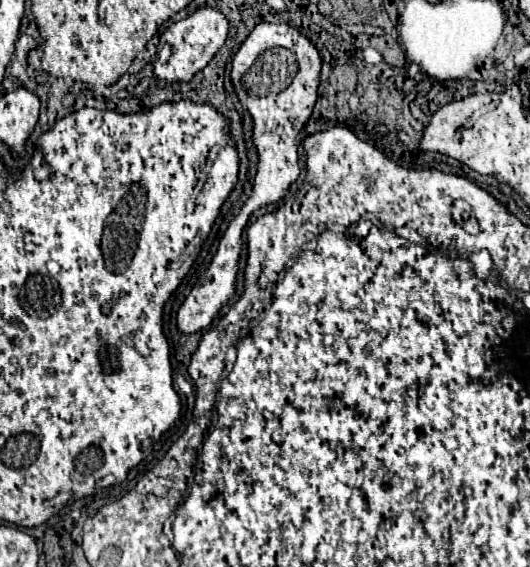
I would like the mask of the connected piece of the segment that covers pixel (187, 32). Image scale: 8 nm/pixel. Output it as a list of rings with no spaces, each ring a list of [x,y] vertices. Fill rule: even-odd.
[[[198,8],[192,16],[186,20],[174,22],[162,36],[160,36],[160,48],[168,46],[168,56],[158,58],[154,64],[154,78],[158,88],[166,88],[166,84],[178,84],[178,82],[190,82],[222,48],[224,40],[228,36],[228,20],[214,8]]]

